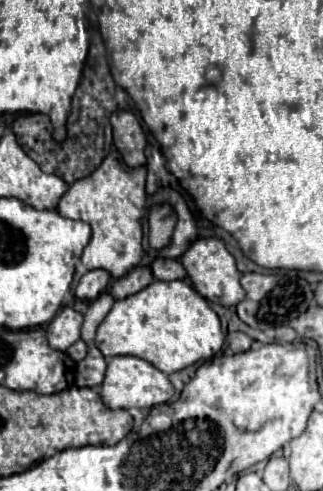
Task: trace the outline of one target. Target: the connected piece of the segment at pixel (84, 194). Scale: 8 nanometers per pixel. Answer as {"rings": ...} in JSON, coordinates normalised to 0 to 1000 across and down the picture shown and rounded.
{"rings":[[[347,308],[316,336],[272,360],[241,365],[192,397],[180,434],[217,446],[254,446],[285,462],[285,487],[254,515],[266,548],[328,548],[353,568],[390,560],[440,527],[440,438],[452,418],[452,340],[402,344],[384,336],[378,316]]]}

